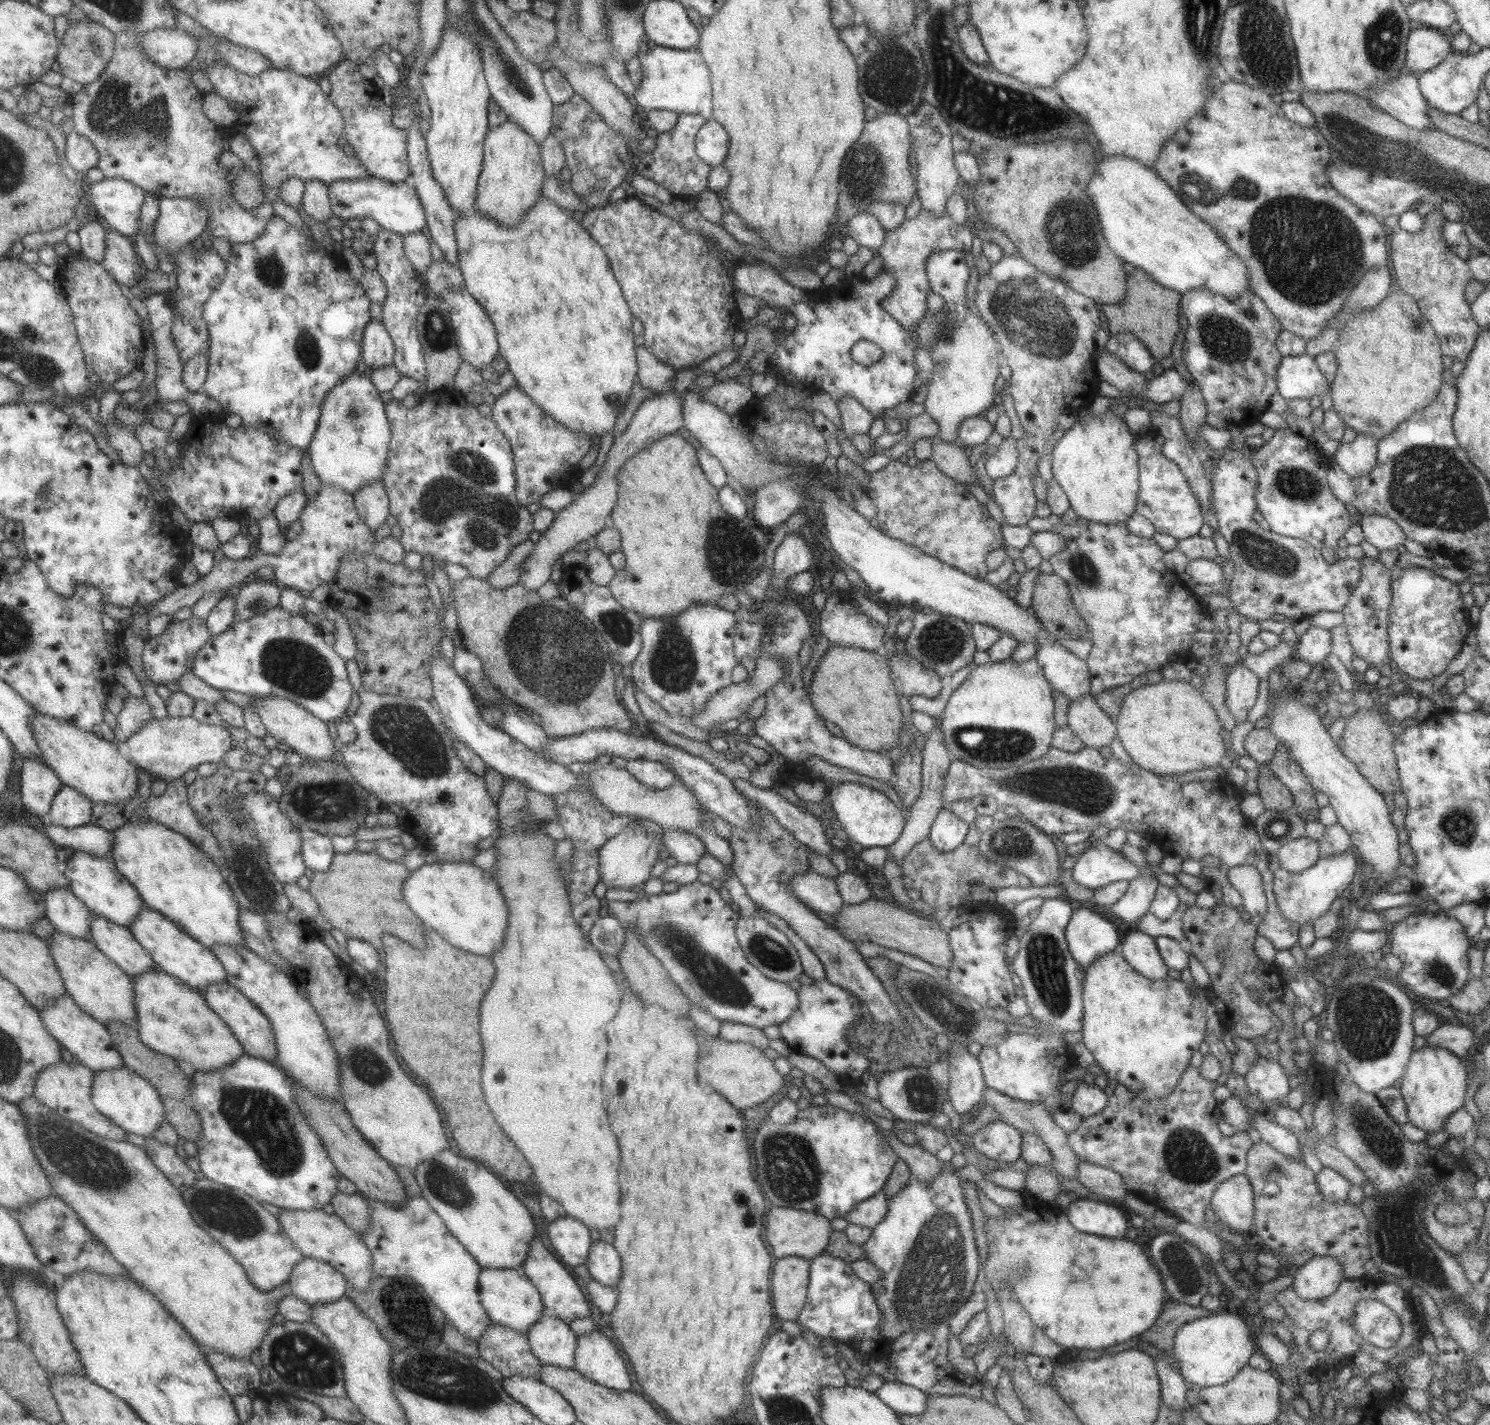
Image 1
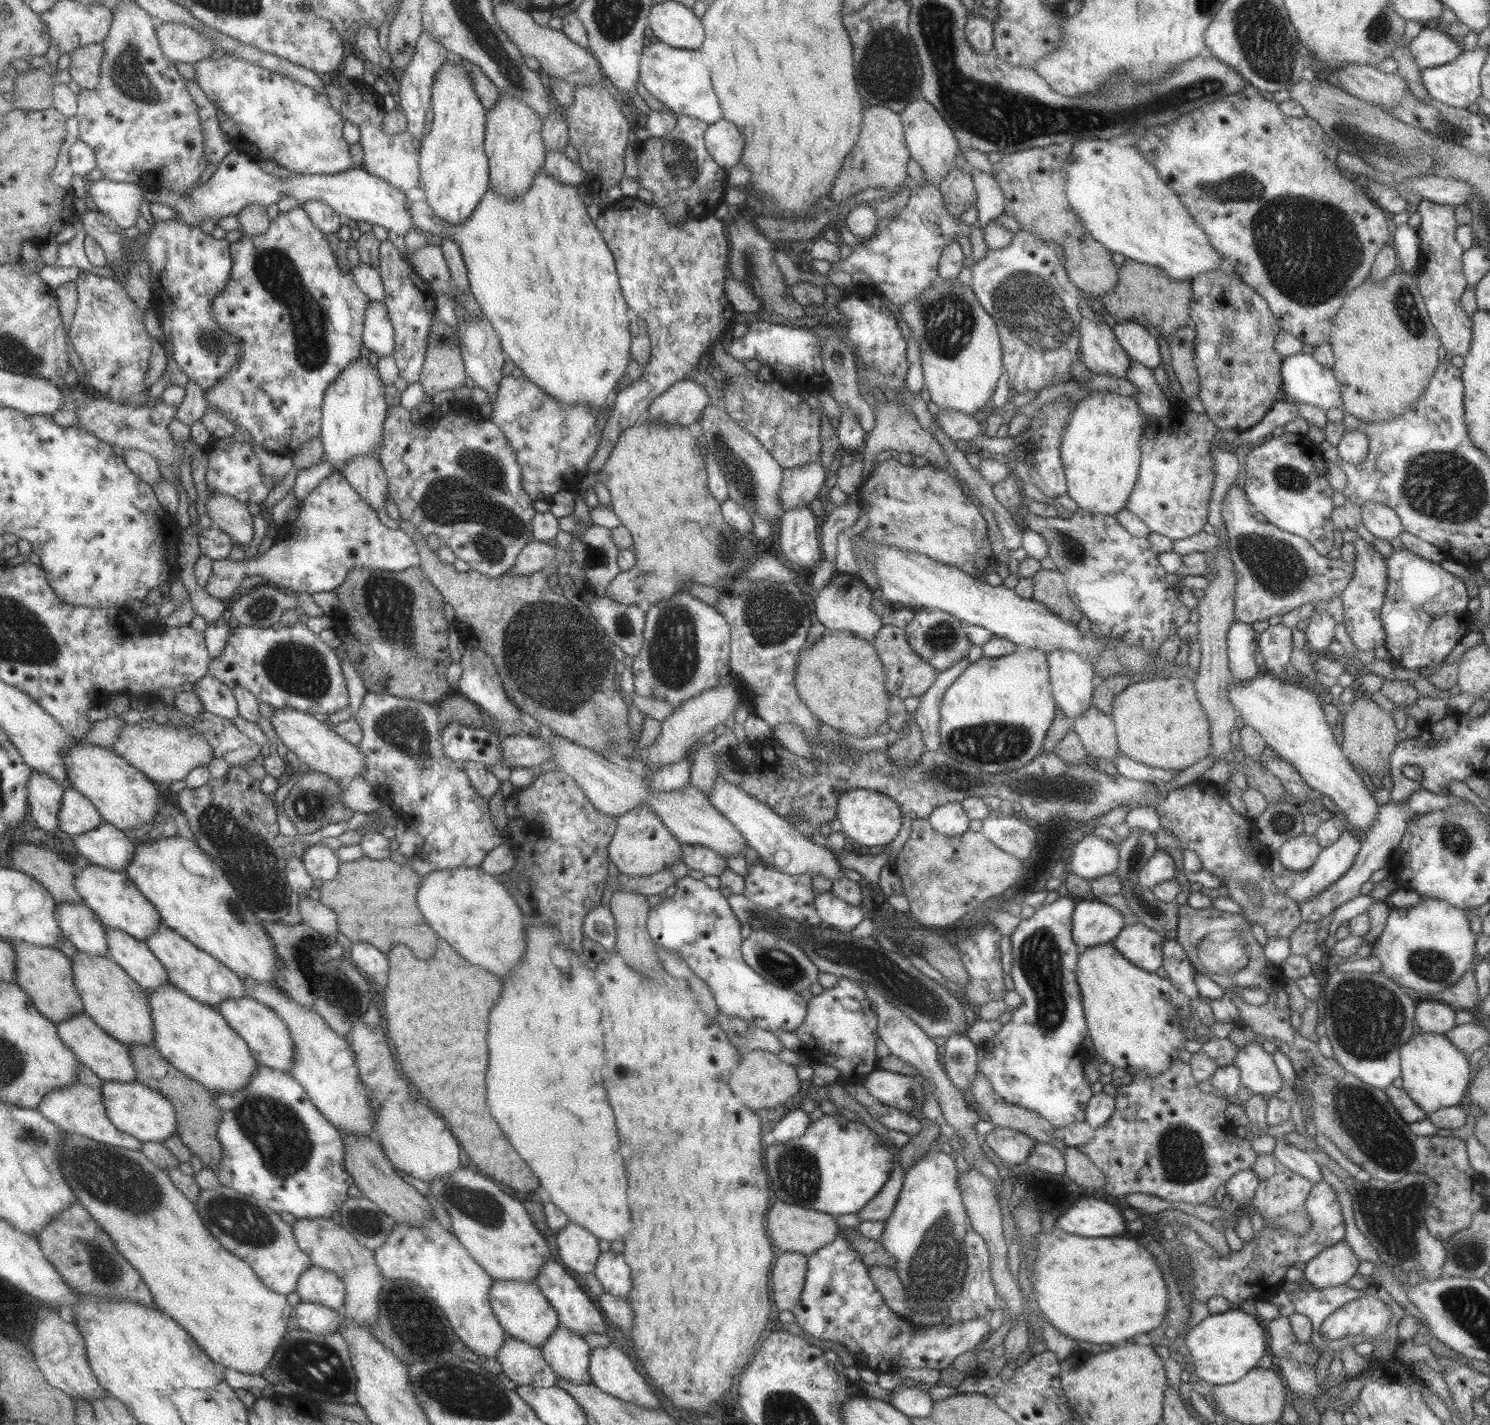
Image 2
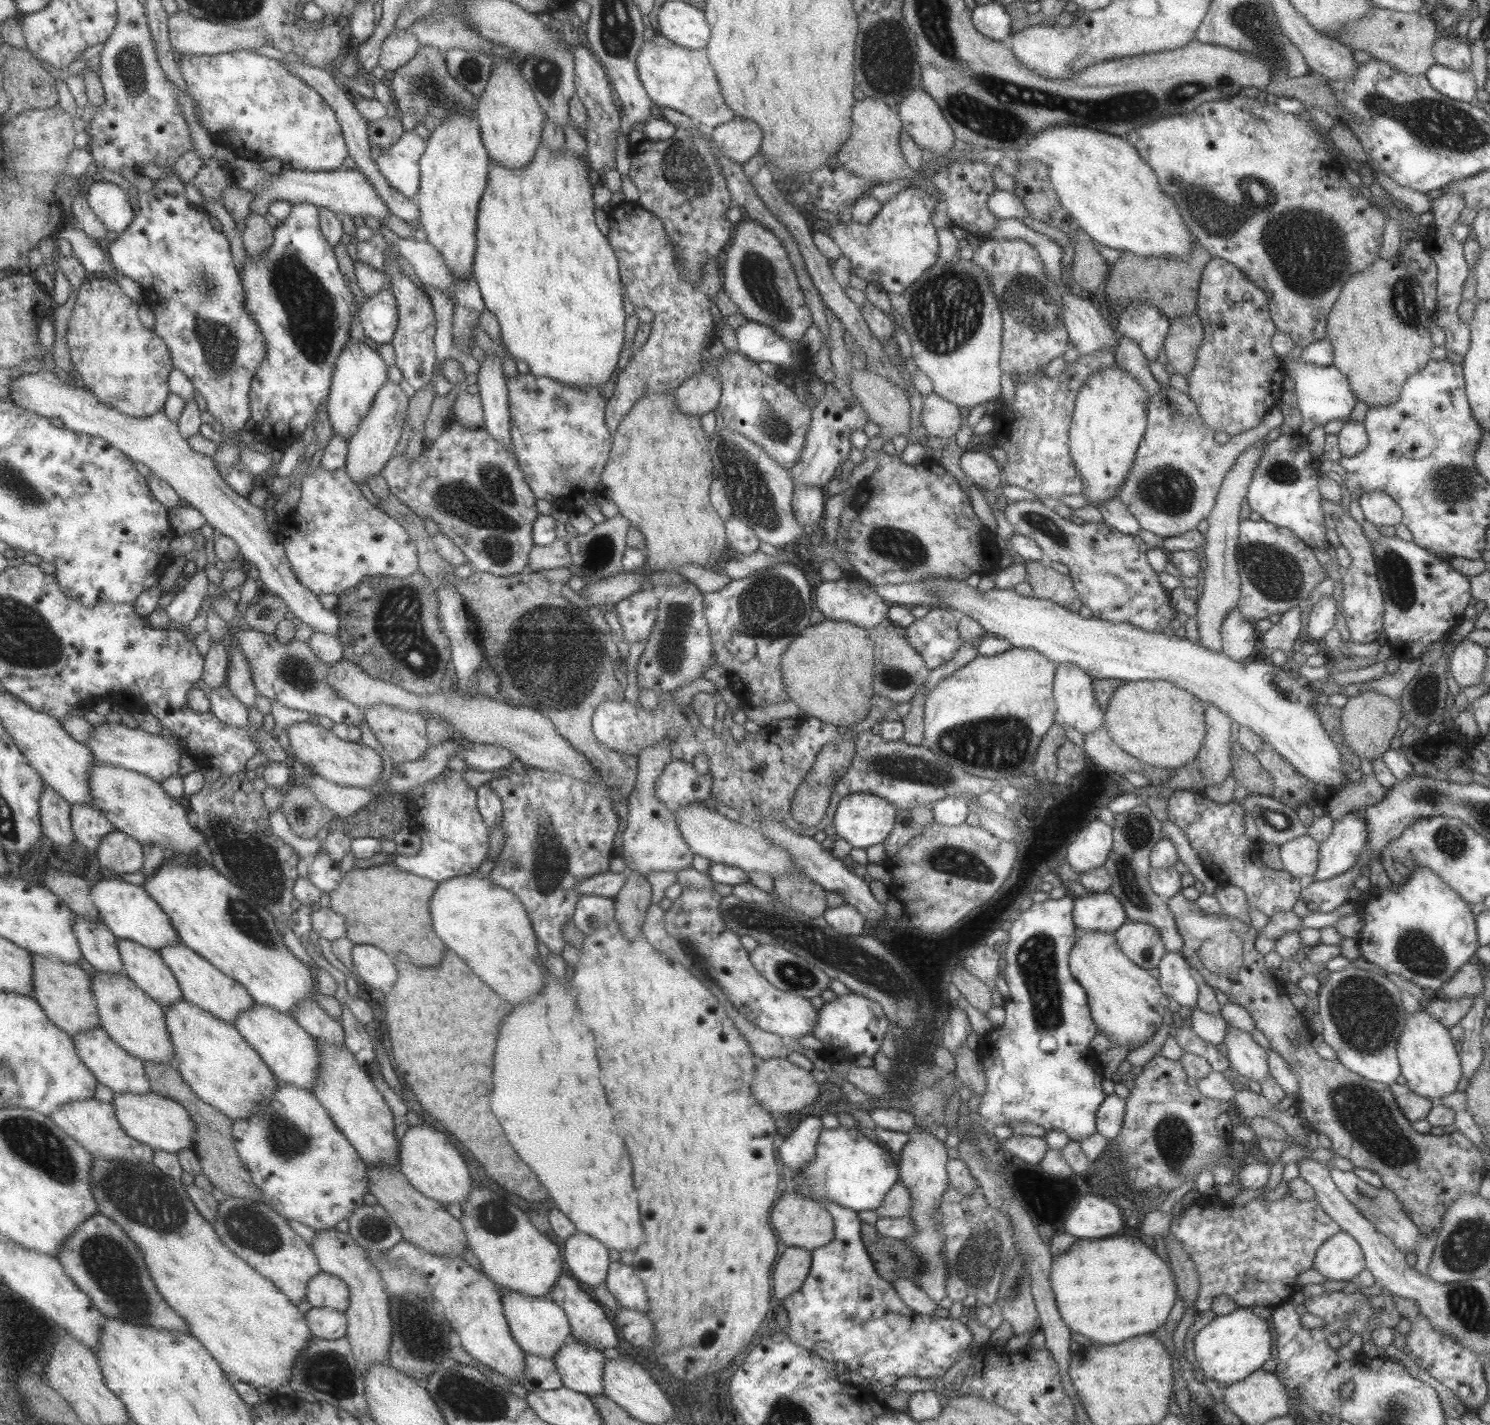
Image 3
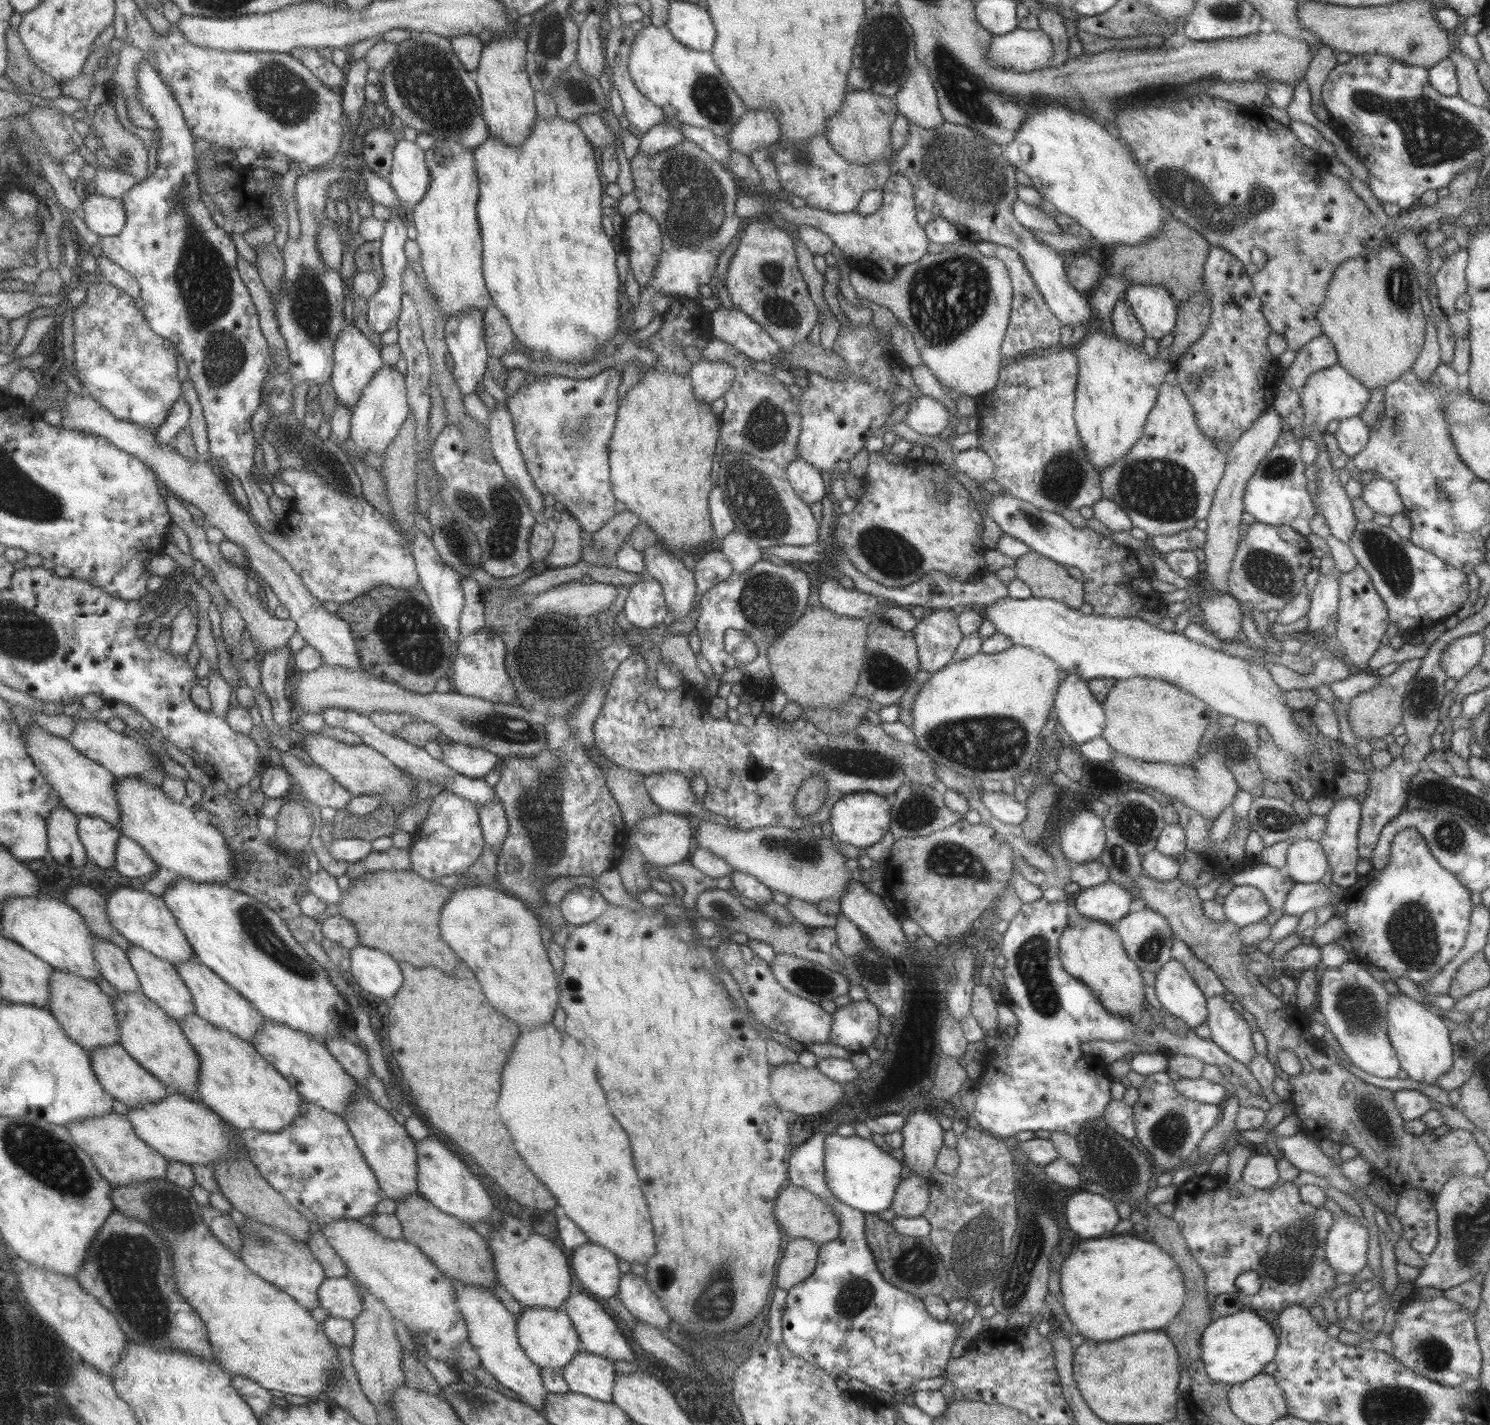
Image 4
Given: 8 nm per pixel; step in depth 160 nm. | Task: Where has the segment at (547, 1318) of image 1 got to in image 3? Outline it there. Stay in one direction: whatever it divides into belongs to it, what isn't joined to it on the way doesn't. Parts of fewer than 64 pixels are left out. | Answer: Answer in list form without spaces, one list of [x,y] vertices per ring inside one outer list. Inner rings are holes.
[[[570,1338],[552,1362],[563,1387],[587,1396],[602,1394],[603,1363],[607,1360],[601,1351]]]

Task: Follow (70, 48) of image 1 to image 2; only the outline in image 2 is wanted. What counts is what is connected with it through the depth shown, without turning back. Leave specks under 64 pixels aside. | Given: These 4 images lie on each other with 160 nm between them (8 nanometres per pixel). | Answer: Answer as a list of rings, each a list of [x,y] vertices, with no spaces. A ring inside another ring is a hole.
[[[89,44],[70,53],[71,60],[67,71],[71,79],[83,89],[93,90],[98,87],[102,75],[105,45]]]

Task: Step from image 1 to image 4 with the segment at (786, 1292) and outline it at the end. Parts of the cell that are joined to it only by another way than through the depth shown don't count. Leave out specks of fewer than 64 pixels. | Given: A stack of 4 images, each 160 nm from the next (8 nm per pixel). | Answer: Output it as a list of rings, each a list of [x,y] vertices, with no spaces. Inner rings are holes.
[[[793,1238],[787,1241],[775,1274],[776,1288],[789,1290],[805,1280],[815,1268],[818,1245],[806,1238]]]

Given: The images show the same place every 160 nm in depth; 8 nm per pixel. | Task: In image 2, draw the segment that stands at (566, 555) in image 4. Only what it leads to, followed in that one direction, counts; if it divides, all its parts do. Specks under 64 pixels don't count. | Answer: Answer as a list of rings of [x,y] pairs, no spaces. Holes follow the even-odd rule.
[[[531,540],[529,541],[516,556],[513,566],[509,569],[509,576],[527,576],[533,574],[544,568],[549,568],[553,564],[553,559],[558,558],[559,555],[555,555],[555,546],[547,545],[546,542]]]

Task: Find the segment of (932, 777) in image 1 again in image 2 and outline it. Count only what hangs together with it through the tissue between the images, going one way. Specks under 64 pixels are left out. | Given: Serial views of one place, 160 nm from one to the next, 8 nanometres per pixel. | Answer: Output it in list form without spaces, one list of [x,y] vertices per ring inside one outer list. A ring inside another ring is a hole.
[[[965,659],[955,663],[943,672],[937,672],[933,684],[919,696],[917,710],[913,712],[913,722],[920,728],[924,750],[935,752],[940,748],[940,734],[938,731],[940,719],[941,699],[947,687],[963,672],[970,662]]]

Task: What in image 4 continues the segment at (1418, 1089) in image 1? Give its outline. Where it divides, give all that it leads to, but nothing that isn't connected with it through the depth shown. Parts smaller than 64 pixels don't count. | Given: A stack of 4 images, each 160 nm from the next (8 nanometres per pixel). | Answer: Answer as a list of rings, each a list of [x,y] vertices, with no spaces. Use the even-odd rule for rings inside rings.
[[[1399,992],[1389,994],[1389,1001],[1385,1007],[1387,1019],[1387,1034],[1390,1045],[1395,1051],[1401,1070],[1407,1074],[1406,1078],[1433,1085],[1445,1074],[1452,1065],[1452,1046],[1447,1025],[1435,1014],[1425,1010],[1422,1004],[1417,1003]]]

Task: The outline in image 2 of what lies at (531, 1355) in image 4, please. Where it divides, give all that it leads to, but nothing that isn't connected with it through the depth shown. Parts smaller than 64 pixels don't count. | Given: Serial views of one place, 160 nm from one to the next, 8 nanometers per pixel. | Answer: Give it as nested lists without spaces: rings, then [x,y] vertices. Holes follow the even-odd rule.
[[[492,1279],[488,1303],[505,1334],[525,1344],[541,1346],[555,1325],[559,1325],[557,1313],[533,1281]]]

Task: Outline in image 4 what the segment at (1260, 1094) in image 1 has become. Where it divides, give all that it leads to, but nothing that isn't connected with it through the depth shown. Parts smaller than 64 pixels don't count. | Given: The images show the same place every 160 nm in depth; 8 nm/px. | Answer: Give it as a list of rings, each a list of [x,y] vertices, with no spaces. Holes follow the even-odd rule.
[[[1223,996],[1207,999],[1206,1012],[1211,1040],[1233,1060],[1248,1066],[1256,1053],[1251,1043],[1251,1030],[1242,1016]]]

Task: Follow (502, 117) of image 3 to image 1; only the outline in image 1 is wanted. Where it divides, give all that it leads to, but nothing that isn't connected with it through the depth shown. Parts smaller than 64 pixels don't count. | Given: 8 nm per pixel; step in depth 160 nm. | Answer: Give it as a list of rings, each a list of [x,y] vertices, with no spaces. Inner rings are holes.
[[[510,120],[489,128],[483,143],[482,167],[479,171],[471,211],[478,212],[500,226],[515,228],[541,195],[545,175],[539,145]]]

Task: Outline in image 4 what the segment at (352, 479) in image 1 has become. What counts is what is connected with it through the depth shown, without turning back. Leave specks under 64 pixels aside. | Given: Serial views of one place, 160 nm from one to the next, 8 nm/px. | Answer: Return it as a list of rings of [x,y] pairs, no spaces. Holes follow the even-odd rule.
[[[353,323],[342,326],[341,332],[339,332],[339,336],[334,342],[332,373],[330,376],[336,403],[341,404],[341,407],[345,407],[349,411],[355,407],[356,401],[361,397],[361,391],[383,364],[379,357],[379,350],[380,348],[373,345],[359,329],[354,327]]]

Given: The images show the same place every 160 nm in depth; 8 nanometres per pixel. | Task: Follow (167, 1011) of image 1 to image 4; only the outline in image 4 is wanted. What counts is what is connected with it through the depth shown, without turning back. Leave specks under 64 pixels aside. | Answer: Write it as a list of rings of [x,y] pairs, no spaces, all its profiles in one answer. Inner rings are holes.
[[[194,1013],[187,1015],[180,1023],[183,1032],[186,1032],[187,1040],[190,1041],[191,1048],[194,1048],[198,1055],[196,1093],[201,1098],[201,1102],[217,1113],[224,1122],[237,1129],[254,1128],[265,1132],[277,1132],[283,1128],[283,1125],[289,1124],[295,1115],[300,1114],[298,1112],[298,1106],[302,1101],[300,1094],[290,1087],[287,1080],[275,1068],[267,1064],[267,1061],[253,1048],[250,1042],[227,1029],[217,1028]]]

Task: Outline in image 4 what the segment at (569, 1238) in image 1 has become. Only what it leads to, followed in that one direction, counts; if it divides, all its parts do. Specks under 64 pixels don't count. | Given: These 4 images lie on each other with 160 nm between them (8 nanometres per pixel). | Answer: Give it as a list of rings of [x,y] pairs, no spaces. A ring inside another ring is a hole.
[[[588,1240],[573,1247],[569,1265],[587,1294],[609,1298],[616,1294],[619,1282],[617,1258],[606,1248]]]

